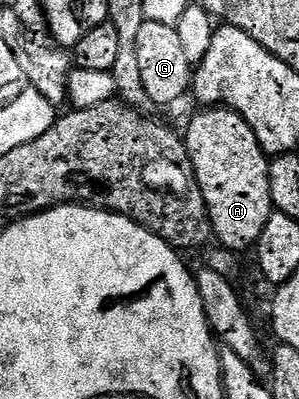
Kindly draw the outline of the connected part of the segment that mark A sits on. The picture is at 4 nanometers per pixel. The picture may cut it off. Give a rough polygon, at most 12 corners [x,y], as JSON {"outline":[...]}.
{"outline":[[232,109],[185,140],[211,232],[258,245],[273,212],[268,154]]}

